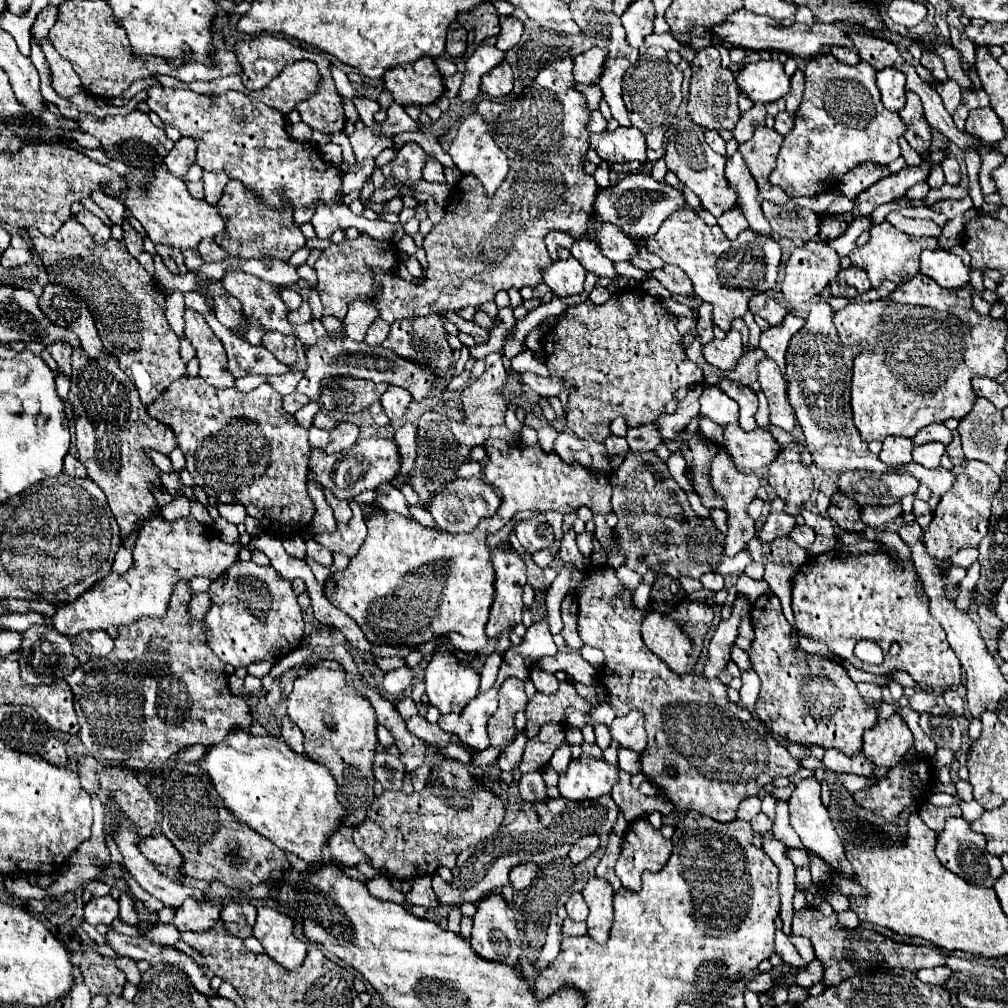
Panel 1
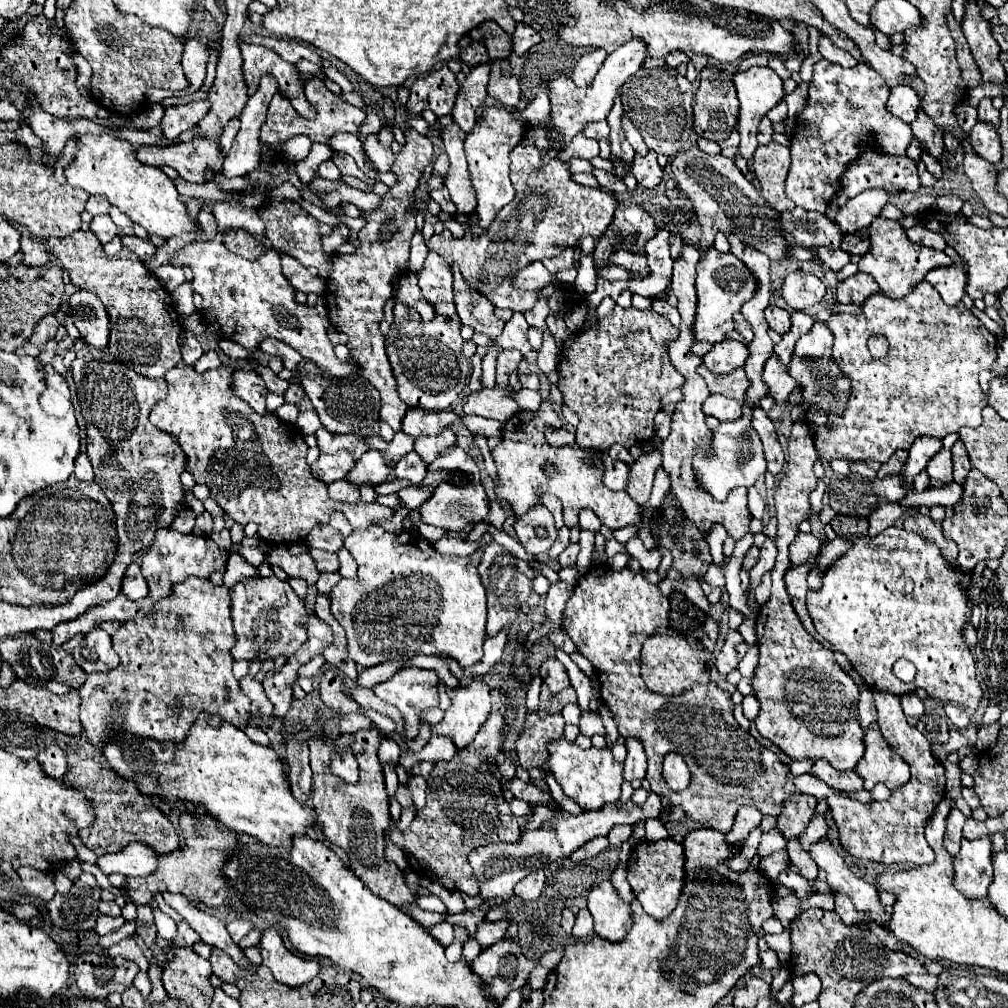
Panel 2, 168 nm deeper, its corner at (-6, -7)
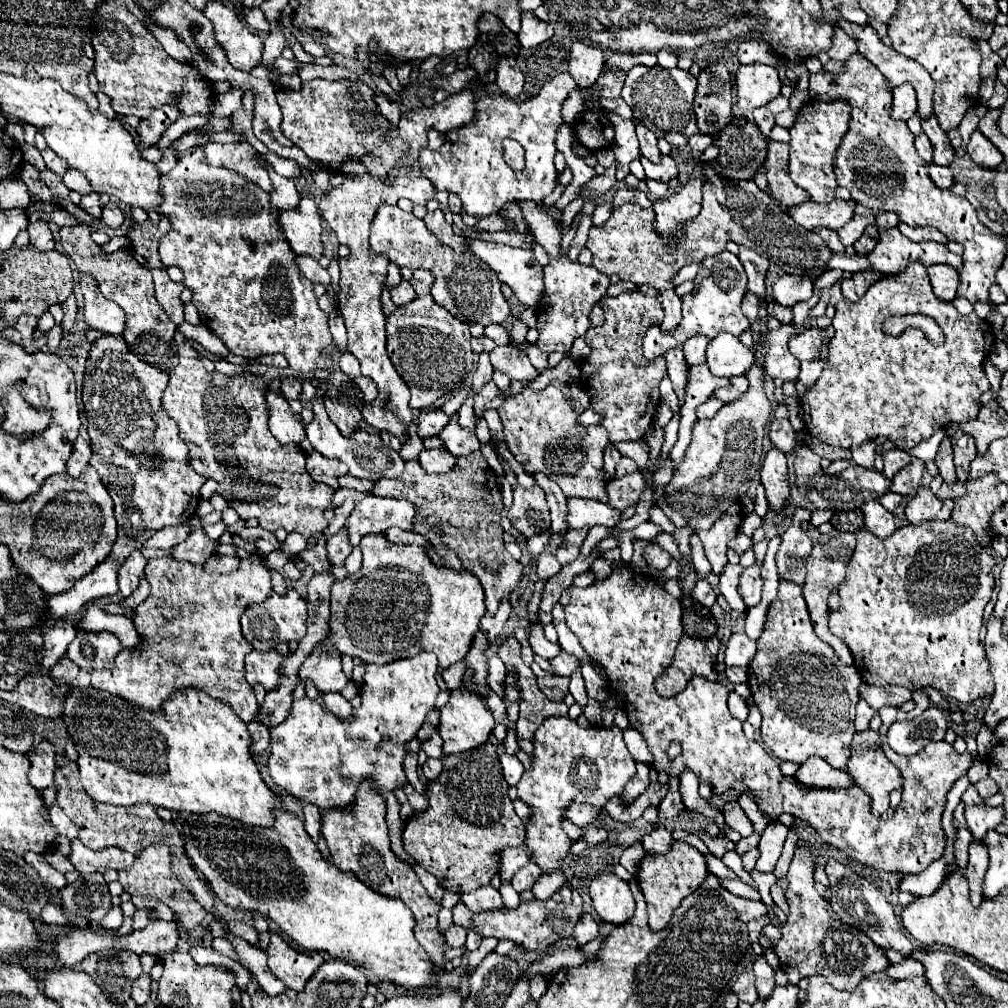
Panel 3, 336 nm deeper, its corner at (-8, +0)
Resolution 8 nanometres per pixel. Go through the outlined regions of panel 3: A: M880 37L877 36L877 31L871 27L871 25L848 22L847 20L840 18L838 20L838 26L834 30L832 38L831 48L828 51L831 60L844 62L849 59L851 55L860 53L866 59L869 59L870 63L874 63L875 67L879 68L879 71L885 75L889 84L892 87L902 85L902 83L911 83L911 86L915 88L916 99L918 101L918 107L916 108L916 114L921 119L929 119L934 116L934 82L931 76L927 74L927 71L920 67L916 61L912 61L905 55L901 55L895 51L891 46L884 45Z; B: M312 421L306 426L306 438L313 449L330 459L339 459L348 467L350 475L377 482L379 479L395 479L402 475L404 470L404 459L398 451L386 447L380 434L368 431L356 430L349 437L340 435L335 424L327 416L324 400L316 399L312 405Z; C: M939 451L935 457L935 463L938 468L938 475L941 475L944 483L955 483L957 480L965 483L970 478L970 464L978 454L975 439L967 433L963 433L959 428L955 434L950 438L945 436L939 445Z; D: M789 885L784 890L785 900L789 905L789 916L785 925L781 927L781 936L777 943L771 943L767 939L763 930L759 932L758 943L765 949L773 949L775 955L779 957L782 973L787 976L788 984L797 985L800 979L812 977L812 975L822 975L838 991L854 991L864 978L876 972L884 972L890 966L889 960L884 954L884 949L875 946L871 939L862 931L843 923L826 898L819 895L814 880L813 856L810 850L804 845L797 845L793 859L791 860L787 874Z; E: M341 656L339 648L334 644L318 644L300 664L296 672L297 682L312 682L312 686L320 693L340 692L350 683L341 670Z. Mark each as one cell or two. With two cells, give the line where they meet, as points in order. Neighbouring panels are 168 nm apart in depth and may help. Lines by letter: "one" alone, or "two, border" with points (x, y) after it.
A: two, border (838, 25), (854, 41), (858, 52)
B: one
C: two, border (951, 438), (953, 459), (957, 479)
D: one
E: one

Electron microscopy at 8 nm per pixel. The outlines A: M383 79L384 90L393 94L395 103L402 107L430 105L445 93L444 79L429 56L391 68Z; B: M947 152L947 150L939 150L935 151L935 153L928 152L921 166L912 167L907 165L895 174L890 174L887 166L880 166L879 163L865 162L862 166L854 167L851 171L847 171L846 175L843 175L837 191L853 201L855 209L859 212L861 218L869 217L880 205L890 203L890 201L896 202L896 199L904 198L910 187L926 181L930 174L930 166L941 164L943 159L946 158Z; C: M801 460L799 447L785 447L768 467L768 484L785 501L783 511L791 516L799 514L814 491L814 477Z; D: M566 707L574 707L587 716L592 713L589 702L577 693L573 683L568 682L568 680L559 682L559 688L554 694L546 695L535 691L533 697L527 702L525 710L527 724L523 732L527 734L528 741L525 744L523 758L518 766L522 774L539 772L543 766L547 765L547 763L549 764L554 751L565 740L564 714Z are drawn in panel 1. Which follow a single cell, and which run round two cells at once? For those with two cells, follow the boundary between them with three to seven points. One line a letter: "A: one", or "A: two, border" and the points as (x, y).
A: one
B: two, border (889, 175), (882, 175), (852, 200)
C: one
D: two, border (563, 724), (547, 722), (538, 729), (533, 737), (528, 738)

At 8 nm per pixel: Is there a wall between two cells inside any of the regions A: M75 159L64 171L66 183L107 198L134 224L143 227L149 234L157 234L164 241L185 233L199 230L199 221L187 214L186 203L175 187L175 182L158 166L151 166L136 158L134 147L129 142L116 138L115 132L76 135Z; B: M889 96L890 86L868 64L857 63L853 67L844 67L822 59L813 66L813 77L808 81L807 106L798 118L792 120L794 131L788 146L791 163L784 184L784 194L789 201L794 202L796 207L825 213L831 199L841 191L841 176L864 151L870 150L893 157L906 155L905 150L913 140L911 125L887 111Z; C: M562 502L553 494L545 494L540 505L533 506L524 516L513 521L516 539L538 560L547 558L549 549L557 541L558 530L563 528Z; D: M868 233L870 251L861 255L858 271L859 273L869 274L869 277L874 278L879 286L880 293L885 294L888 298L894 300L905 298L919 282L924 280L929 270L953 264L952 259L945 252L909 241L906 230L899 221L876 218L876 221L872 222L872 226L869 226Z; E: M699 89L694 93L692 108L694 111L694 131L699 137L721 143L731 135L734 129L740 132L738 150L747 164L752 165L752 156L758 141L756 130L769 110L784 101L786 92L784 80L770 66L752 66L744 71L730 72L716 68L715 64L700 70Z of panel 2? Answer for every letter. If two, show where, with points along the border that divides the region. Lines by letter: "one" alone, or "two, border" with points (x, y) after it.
A: one
B: one
C: two, border (540, 505), (543, 504), (548, 509), (557, 531)
D: one
E: two, border (732, 72), (731, 80), (739, 102), (736, 128)

